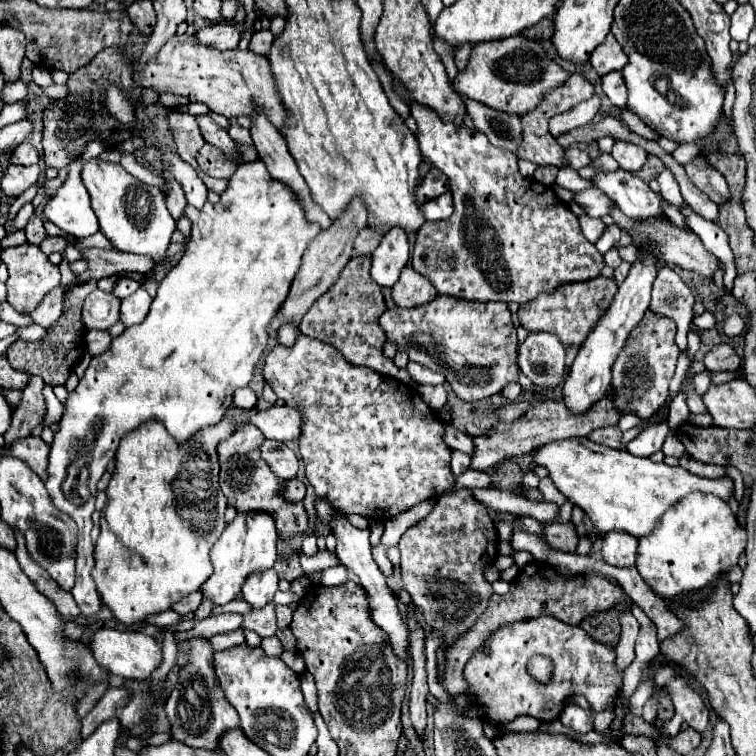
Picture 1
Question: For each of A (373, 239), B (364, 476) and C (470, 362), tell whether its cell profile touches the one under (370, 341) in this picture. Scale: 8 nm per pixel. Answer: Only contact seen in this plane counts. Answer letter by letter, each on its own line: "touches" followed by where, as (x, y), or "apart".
A: touches (362, 254)
B: touches (355, 363)
C: touches (381, 325)

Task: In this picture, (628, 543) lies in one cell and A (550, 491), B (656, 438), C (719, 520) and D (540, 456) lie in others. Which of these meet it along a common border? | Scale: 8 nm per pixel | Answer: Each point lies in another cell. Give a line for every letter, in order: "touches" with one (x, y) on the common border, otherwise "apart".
A: apart
B: apart
C: touches (636, 552)
D: touches (622, 531)

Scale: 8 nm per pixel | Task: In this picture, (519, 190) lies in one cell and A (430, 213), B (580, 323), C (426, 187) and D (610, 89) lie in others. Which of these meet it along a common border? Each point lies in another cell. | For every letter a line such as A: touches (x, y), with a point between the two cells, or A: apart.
A: touches (450, 214)
B: touches (559, 285)
C: touches (445, 176)
D: apart

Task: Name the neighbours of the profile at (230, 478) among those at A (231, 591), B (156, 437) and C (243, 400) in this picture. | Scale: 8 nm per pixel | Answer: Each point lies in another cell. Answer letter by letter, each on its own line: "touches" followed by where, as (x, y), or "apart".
A: touches (268, 515)
B: touches (218, 460)
C: apart

